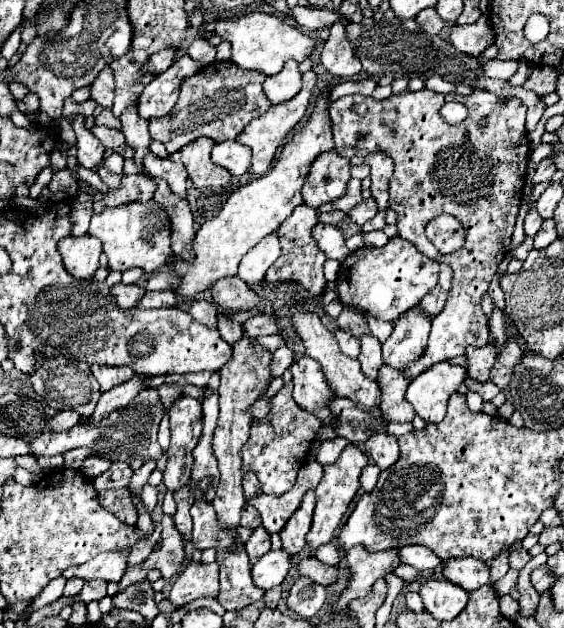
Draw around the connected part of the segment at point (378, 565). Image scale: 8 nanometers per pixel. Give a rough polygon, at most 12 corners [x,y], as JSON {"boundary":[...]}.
{"boundary":[[394,550],[346,552],[350,580],[332,604],[342,610],[364,598],[400,562]]}

